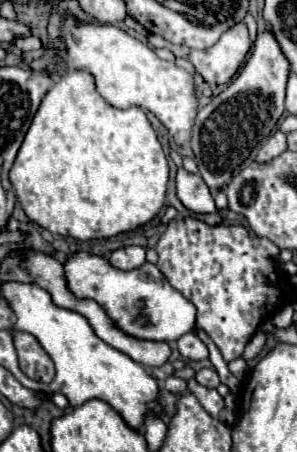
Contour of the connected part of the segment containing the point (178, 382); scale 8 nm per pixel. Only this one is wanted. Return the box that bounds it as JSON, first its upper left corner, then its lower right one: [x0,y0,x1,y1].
[163,376,187,394]

